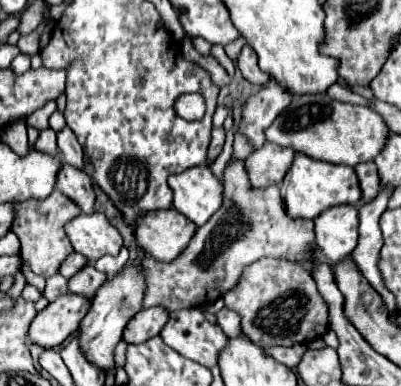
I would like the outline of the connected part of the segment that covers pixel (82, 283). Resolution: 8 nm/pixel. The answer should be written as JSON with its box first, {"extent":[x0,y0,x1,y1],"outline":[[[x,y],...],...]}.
{"extent":[68,265,108,299],"outline":[[[86,265],[86,269],[82,269],[74,277],[70,277],[68,289],[72,293],[78,293],[78,295],[92,299],[94,293],[98,291],[98,287],[102,287],[106,283],[106,279],[108,279],[106,273],[94,269],[94,265]]]}

